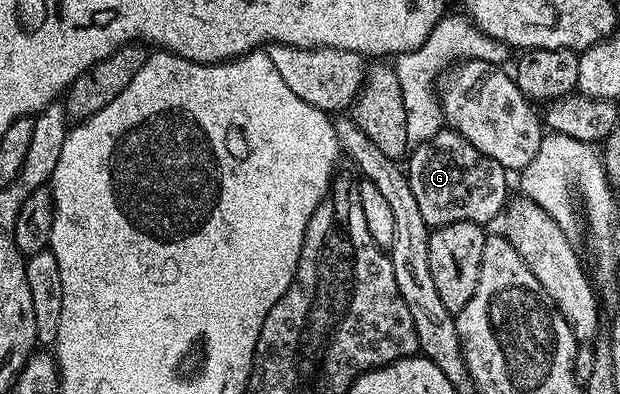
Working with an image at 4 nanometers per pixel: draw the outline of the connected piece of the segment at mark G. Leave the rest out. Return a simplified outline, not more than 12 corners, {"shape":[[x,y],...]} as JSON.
{"shape":[[448,126],[411,149],[429,229],[491,225],[509,173]]}

